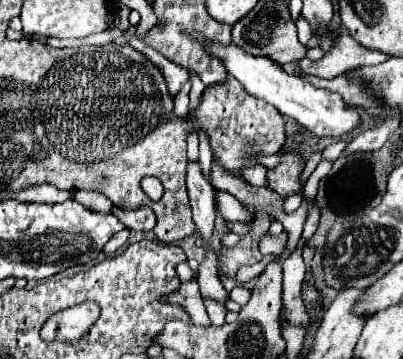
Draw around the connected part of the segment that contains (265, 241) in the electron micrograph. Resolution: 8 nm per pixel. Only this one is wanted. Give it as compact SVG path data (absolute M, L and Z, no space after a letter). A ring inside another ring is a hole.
M284 230L282 234L278 236L264 236L260 240L260 252L266 256L266 254L274 254L274 256L280 256L284 250L286 250L286 242L288 242L288 232Z

